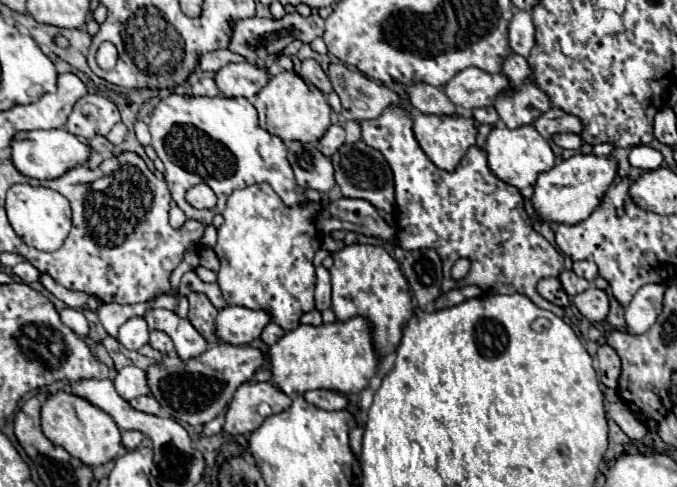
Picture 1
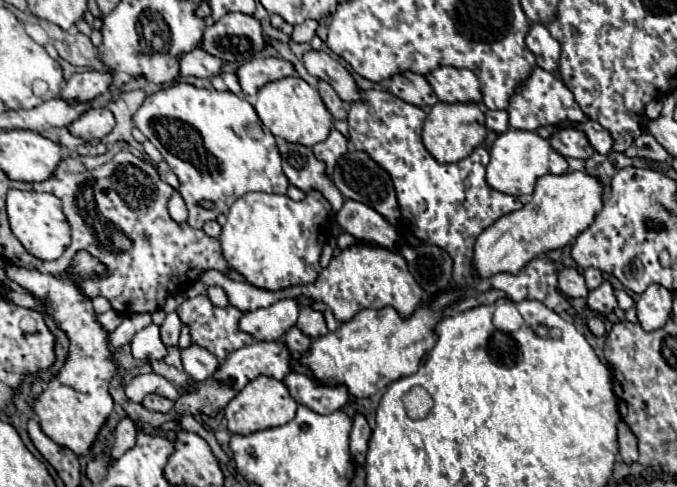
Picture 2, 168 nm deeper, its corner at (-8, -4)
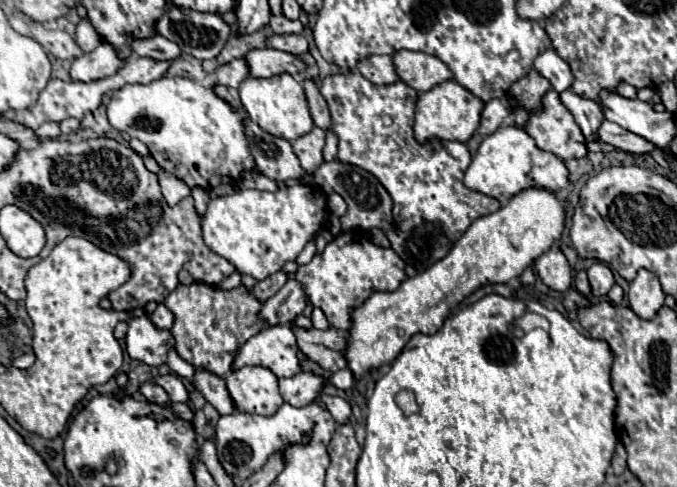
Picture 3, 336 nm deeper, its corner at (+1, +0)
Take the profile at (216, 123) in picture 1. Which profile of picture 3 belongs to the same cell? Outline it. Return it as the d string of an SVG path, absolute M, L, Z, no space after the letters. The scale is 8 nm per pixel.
M162 77L148 85L124 85L110 99L108 119L118 131L126 131L130 137L140 139L150 149L150 155L158 161L158 165L184 181L190 189L202 187L210 191L218 185L240 181L244 171L256 171L256 163L246 139L242 113L232 109L212 89L206 89L192 79Z

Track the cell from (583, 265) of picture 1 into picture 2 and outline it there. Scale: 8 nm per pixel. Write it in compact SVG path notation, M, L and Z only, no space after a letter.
M595 267L585 269L583 275L585 275L585 281L587 281L587 287L589 287L589 289L597 289L597 287L603 283L603 275L601 275L601 271L595 269Z

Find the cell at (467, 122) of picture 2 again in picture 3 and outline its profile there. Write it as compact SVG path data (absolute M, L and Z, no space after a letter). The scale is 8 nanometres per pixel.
M446 81L442 85L436 85L434 89L422 93L416 101L416 121L414 121L414 137L418 143L428 143L430 139L442 139L442 141L460 141L466 143L480 123L484 103L478 101L468 89L458 85L456 81Z

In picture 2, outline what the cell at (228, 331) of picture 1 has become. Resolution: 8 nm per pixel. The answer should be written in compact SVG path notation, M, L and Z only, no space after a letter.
M281 299L267 309L245 313L239 327L241 331L253 335L257 341L277 341L297 323L297 315L297 299Z

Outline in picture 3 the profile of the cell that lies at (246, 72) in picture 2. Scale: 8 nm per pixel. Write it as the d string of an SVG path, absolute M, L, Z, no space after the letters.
M252 49L244 59L248 63L250 77L272 77L280 73L294 75L304 69L304 63L298 57L278 49Z

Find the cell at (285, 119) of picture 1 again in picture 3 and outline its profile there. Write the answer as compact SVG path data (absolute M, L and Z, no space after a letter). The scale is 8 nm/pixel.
M282 73L282 75L274 75L270 79L248 77L248 79L242 81L238 91L240 91L240 101L242 101L244 109L248 111L250 119L254 123L258 123L266 133L288 139L292 143L298 137L312 131L314 121L310 117L310 109L308 109L304 89L302 89L302 85L298 81L292 79L292 75Z

